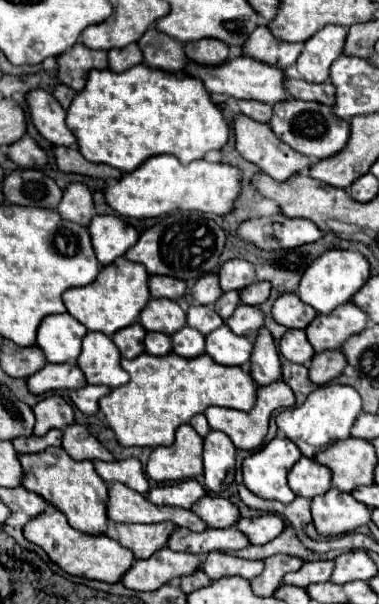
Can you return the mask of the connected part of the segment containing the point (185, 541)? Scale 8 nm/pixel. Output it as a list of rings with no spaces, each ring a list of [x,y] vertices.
[[[178,527],[170,537],[168,547],[172,551],[186,551],[186,553],[212,553],[212,551],[236,551],[248,547],[248,537],[238,531],[236,527],[228,529],[206,529],[202,533],[186,531]]]

